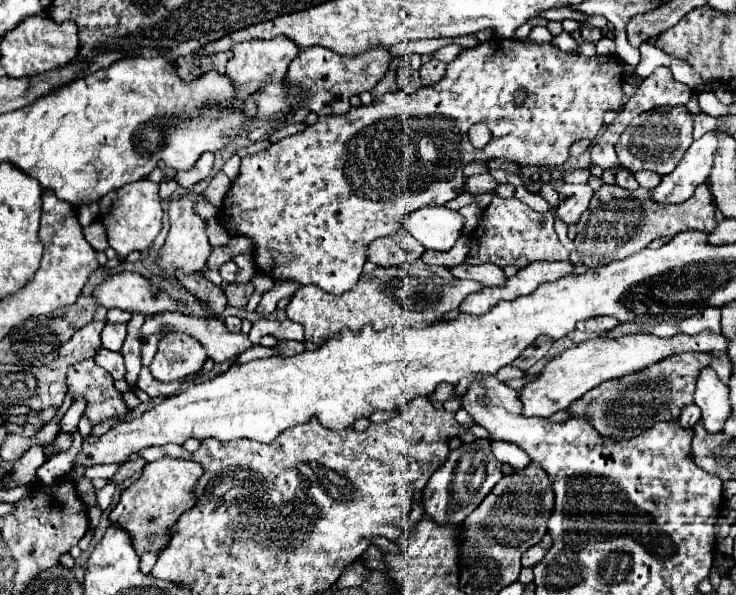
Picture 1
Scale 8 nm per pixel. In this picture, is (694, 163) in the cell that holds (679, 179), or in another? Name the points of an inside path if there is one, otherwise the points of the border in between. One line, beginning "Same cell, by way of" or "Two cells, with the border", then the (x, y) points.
Same cell, by way of (690, 174)

